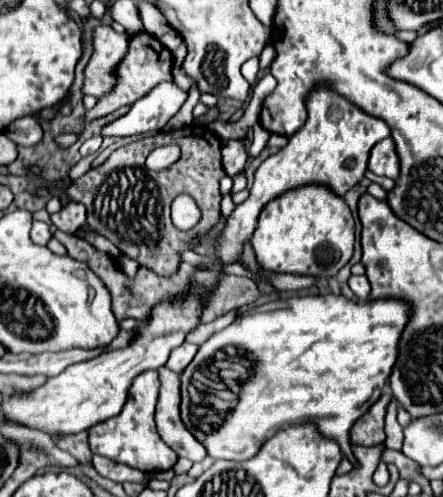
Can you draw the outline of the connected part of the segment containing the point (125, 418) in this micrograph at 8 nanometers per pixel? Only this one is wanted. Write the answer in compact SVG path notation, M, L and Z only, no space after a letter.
M147 371L135 377L127 405L117 417L111 417L95 427L89 429L89 447L93 453L115 459L119 463L125 463L129 467L135 467L143 473L157 473L167 471L177 463L177 455L161 441L157 429L155 429L155 405L159 397L159 373Z

